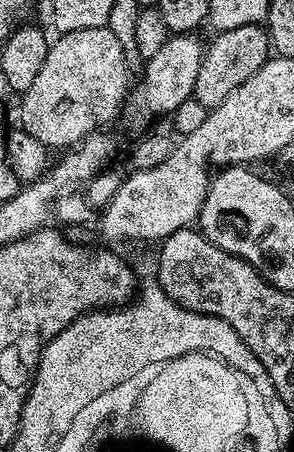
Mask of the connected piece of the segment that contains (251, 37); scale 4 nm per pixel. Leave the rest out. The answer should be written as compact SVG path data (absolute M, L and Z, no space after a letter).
M257 24L239 26L224 32L216 31L214 35L211 44L209 40L203 49L201 70L197 70L197 82L193 93L193 98L209 110L221 106L221 102L225 102L225 98L229 98L229 94L233 94L233 90L241 86L241 82L253 78L253 74L261 70L261 66L273 52L266 27Z

